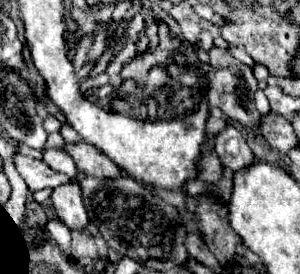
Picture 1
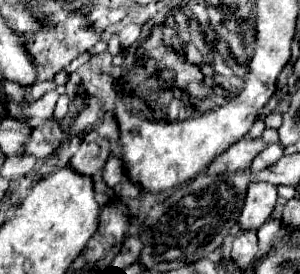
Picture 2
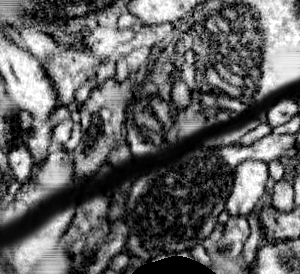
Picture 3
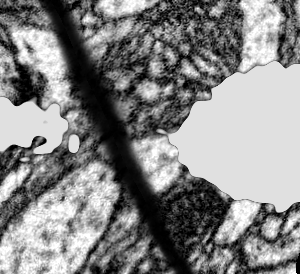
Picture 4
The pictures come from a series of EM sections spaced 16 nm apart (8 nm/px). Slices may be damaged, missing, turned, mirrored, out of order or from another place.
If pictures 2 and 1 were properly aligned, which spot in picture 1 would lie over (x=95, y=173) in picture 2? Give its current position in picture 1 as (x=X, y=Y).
(x=231, y=170)

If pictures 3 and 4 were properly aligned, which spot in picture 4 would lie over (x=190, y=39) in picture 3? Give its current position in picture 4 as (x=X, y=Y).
(x=162, y=26)

